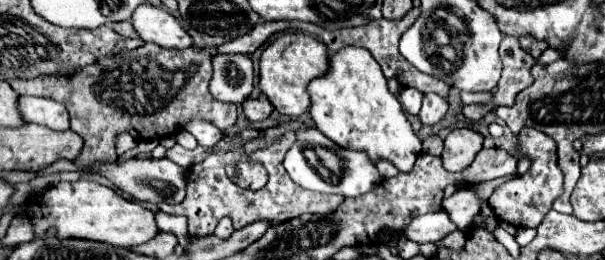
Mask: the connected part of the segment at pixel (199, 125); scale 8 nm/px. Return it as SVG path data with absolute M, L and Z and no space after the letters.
M190 121L190 123L186 123L186 131L196 135L198 143L202 147L210 147L214 143L212 135L222 135L220 129L216 129L212 123L206 123L206 121Z

